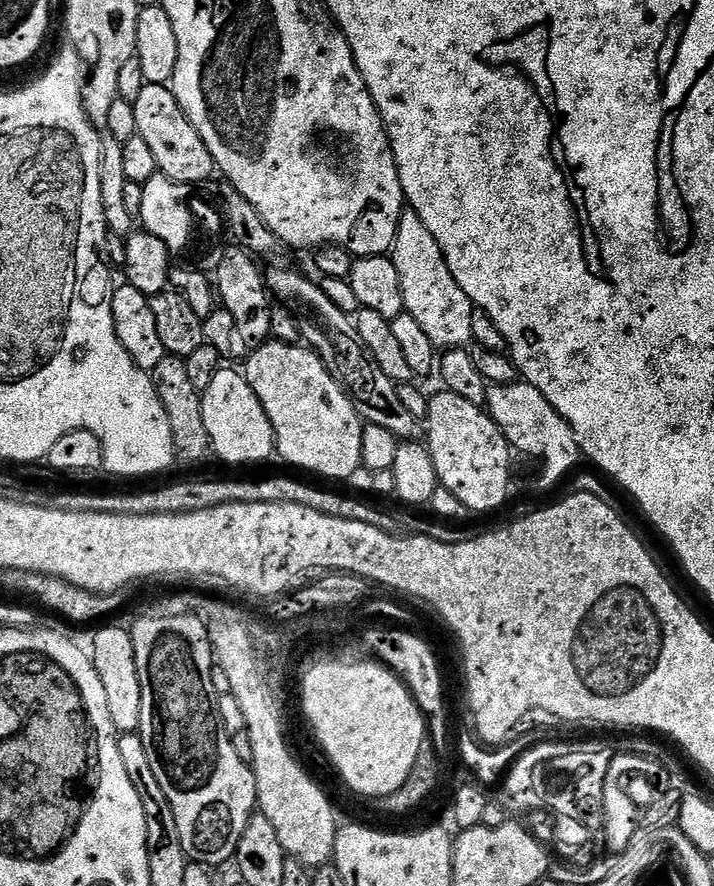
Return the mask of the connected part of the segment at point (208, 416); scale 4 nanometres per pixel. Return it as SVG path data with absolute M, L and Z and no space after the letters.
M221 366L214 374L214 382L202 394L202 422L206 422L206 434L211 451L216 452L228 464L260 464L276 452L276 435L270 418L258 402L258 394L248 385L247 375L243 371L235 372L228 366Z

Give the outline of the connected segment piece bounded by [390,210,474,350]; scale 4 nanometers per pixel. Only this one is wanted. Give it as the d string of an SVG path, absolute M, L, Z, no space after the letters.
M408 210L400 217L390 255L402 282L404 310L414 318L429 345L436 350L460 350L471 345L472 299L462 290L462 286L458 286L458 282L454 282L454 274L450 274L450 266L446 266L446 258L438 242L434 242L434 234L426 230L416 212Z

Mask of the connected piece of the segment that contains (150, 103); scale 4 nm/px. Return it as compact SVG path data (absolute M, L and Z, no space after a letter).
M145 84L132 109L136 119L136 134L145 139L150 146L159 175L168 176L174 182L185 186L200 184L203 180L211 178L214 165L210 150L206 150L206 142L202 142L190 118L186 118L171 87L163 84Z

